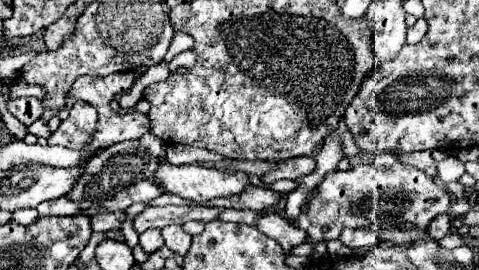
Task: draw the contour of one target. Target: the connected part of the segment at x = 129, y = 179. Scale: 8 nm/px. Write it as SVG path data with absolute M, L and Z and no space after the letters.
M124 141L124 143L116 143L104 151L100 151L98 155L94 155L82 169L82 175L78 177L78 181L74 183L74 187L70 189L68 197L70 201L74 201L80 209L88 209L94 205L102 205L106 203L110 197L114 197L114 193L118 193L120 189L134 185L140 179L150 179L154 175L154 171L158 169L156 161L152 161L152 157L148 157L148 153L144 153L144 149L140 149L138 141Z

